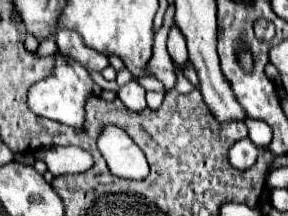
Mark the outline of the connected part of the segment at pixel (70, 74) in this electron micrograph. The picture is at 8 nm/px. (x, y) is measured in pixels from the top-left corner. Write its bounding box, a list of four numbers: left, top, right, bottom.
[29,53,101,129]

